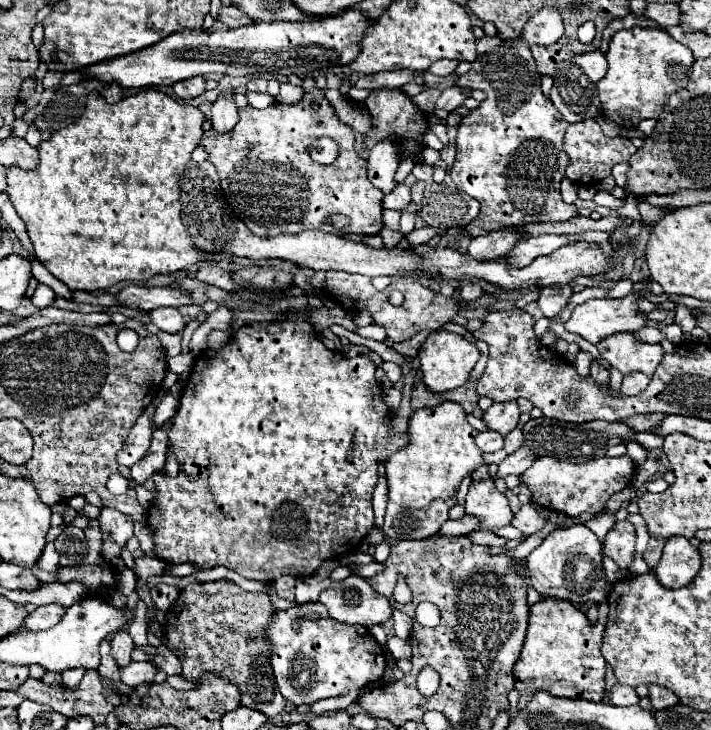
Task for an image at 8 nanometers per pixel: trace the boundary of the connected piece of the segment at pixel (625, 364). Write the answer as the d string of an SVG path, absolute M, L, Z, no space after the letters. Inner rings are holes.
M613 334L597 344L601 358L605 358L613 368L617 368L623 376L633 372L643 372L653 376L657 364L663 358L663 348L659 344L639 342L633 334Z

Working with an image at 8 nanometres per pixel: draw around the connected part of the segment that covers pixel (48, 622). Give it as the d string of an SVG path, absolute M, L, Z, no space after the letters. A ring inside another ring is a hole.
M57 604L39 606L33 614L29 614L25 618L25 626L27 626L27 630L49 630L51 626L55 626L61 620L63 614L65 614L63 606L57 606Z

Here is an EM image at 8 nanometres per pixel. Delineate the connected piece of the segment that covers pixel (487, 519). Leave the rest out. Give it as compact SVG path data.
M491 478L481 482L471 482L465 500L465 516L473 516L479 520L479 530L497 532L503 526L511 524L513 512L509 508L509 500L505 494L497 492L495 482Z

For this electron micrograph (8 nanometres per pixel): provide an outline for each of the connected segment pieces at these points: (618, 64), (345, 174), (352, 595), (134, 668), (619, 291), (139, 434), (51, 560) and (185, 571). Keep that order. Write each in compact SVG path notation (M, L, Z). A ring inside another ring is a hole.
M631 28L613 34L607 50L609 70L597 82L601 112L623 128L637 128L645 118L657 118L669 96L689 80L693 54L663 28Z
M319 88L305 92L303 100L293 106L271 104L265 110L253 106L239 108L239 122L233 132L215 136L209 130L201 138L201 146L207 148L209 160L217 162L215 168L231 210L261 238L299 234L303 230L319 230L335 236L373 236L383 228L383 192L369 182L367 160L355 150L353 130L335 116L325 92ZM313 104L319 108L315 110ZM323 136L339 144L339 156L329 166L315 162L309 154L313 142Z
M351 574L341 582L331 582L331 586L321 592L319 602L327 606L333 620L345 624L361 624L369 628L391 618L389 600L375 592L369 582L357 574Z
M131 662L127 668L121 668L121 682L137 688L137 684L151 684L157 674L157 666L153 662Z
M623 278L623 280L619 280L619 282L615 284L615 288L609 290L607 296L611 296L611 298L621 298L621 296L627 296L627 294L631 292L631 288L633 288L633 282L631 282L629 278Z
M149 404L143 414L137 418L137 424L129 432L121 452L117 454L119 464L123 466L133 466L149 448L151 444L151 434L153 434L153 414L155 414L155 404Z
M47 544L43 554L37 560L37 566L33 566L33 572L55 572L59 568L59 554L55 552L53 544Z
M173 564L170 568L170 570L167 570L165 574L169 574L169 576L177 576L177 577L184 577L191 575L198 569L195 568L192 564L180 564L180 565L175 565Z

